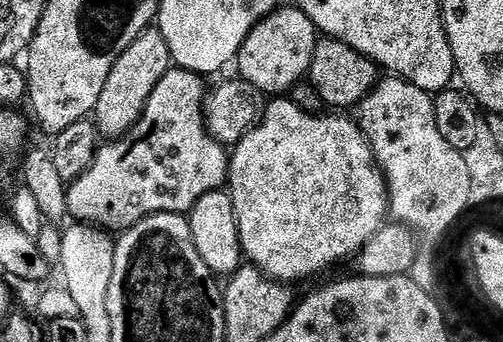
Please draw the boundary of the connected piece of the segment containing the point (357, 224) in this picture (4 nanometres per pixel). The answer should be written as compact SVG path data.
M276 97L271 100L268 108L264 107L258 122L251 126L244 136L231 148L228 160L228 176L226 190L232 199L233 217L236 219L237 233L240 235L240 250L243 258L253 267L263 271L269 279L279 281L285 285L292 285L295 279L308 279L319 271L336 263L339 259L355 256L363 249L366 241L378 233L385 226L388 202L385 190L385 181L373 159L372 149L368 144L357 122L347 119L344 113L313 113L304 111L291 98Z

